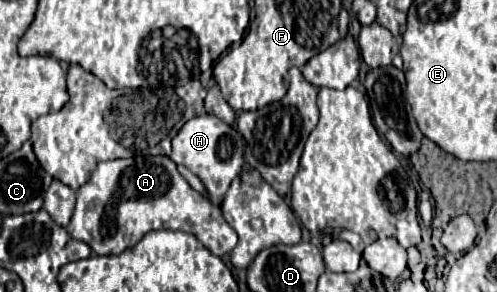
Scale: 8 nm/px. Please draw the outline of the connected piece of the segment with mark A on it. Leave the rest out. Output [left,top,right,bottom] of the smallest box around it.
[66,155,238,257]

